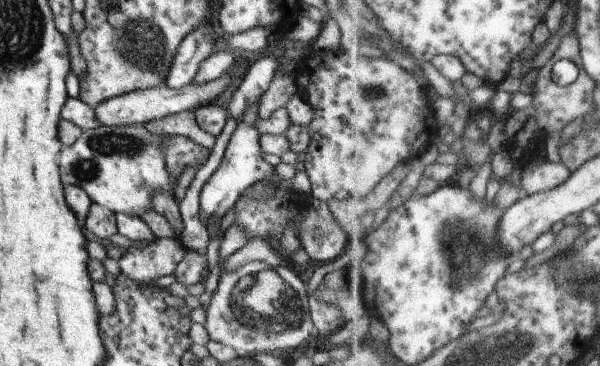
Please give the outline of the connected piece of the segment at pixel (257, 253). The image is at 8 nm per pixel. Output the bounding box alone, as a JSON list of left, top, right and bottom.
[220,238,281,273]

